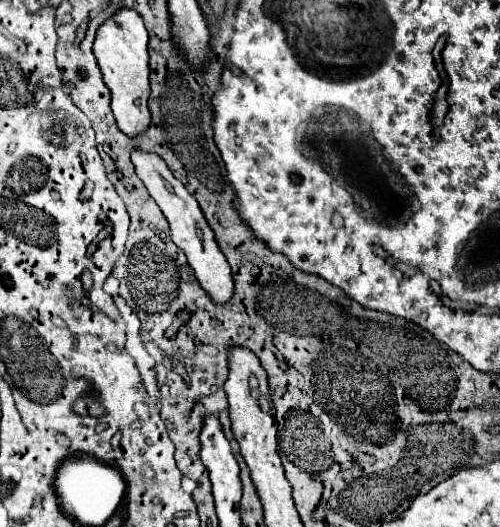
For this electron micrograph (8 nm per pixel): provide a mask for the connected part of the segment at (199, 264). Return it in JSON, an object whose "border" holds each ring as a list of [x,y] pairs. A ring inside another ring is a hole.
{"border":[[[132,148],[132,164],[136,168],[138,178],[144,182],[148,194],[156,200],[156,204],[160,206],[160,210],[164,212],[166,220],[170,222],[170,232],[172,232],[172,240],[178,248],[184,250],[188,264],[192,266],[200,286],[208,292],[208,296],[214,302],[226,302],[230,300],[232,292],[234,292],[234,282],[232,282],[232,274],[230,274],[230,266],[224,258],[224,254],[220,252],[214,234],[198,206],[198,202],[194,200],[194,196],[184,188],[184,184],[180,180],[176,180],[170,172],[170,168],[166,166],[166,162],[162,158],[158,158],[158,154],[154,152],[144,152],[140,148]]]}

